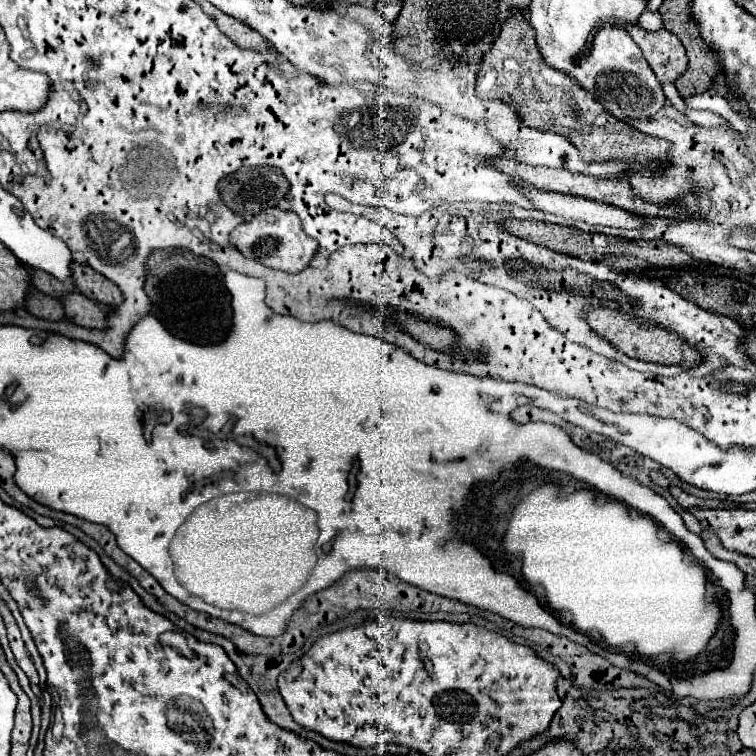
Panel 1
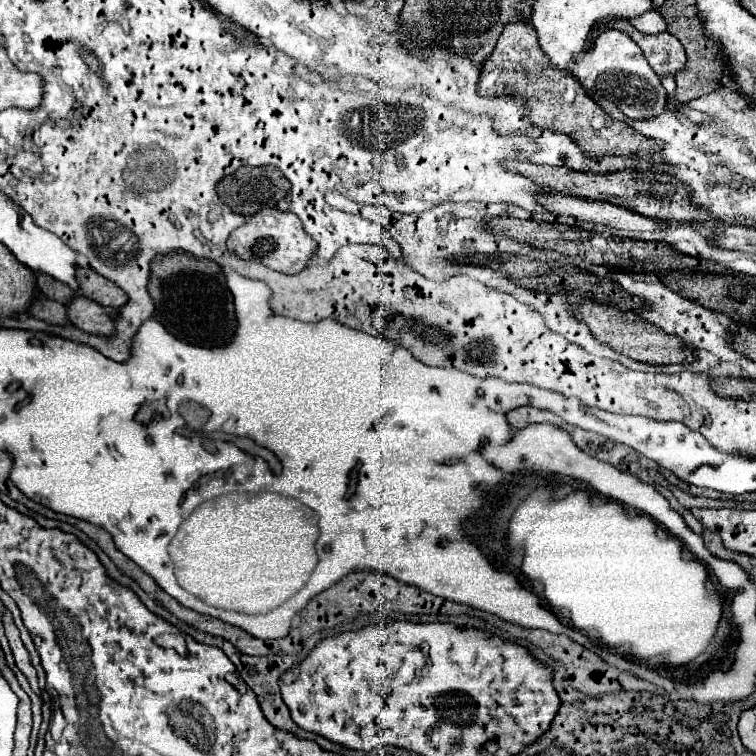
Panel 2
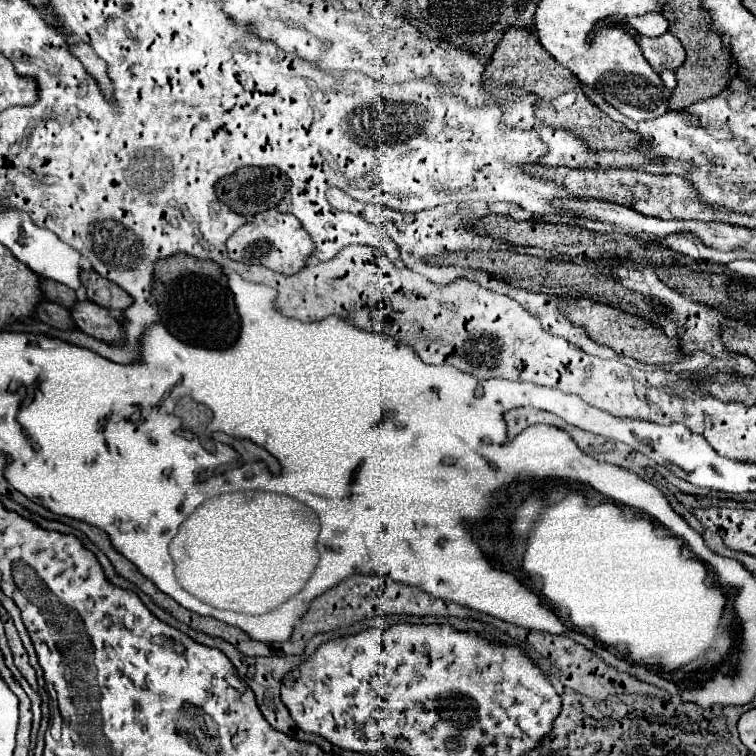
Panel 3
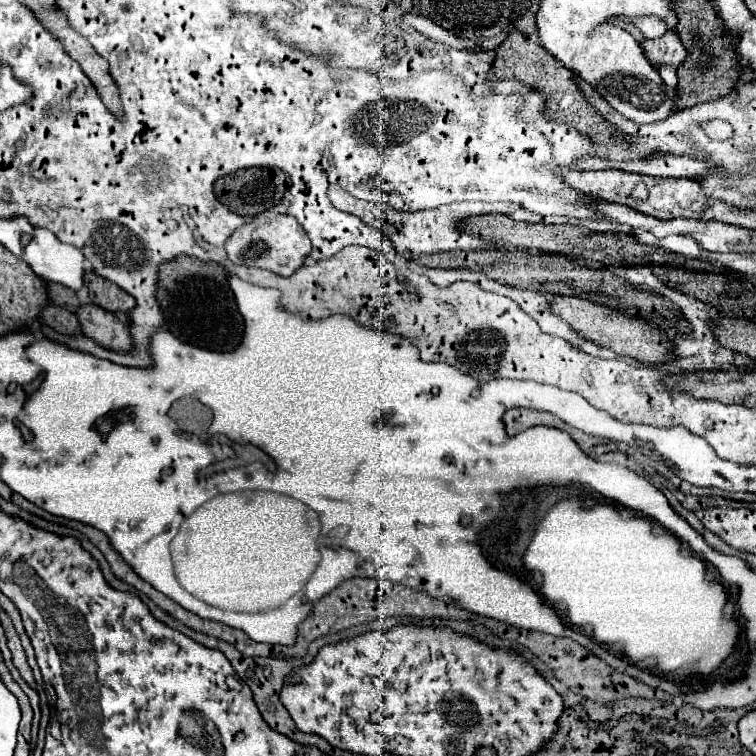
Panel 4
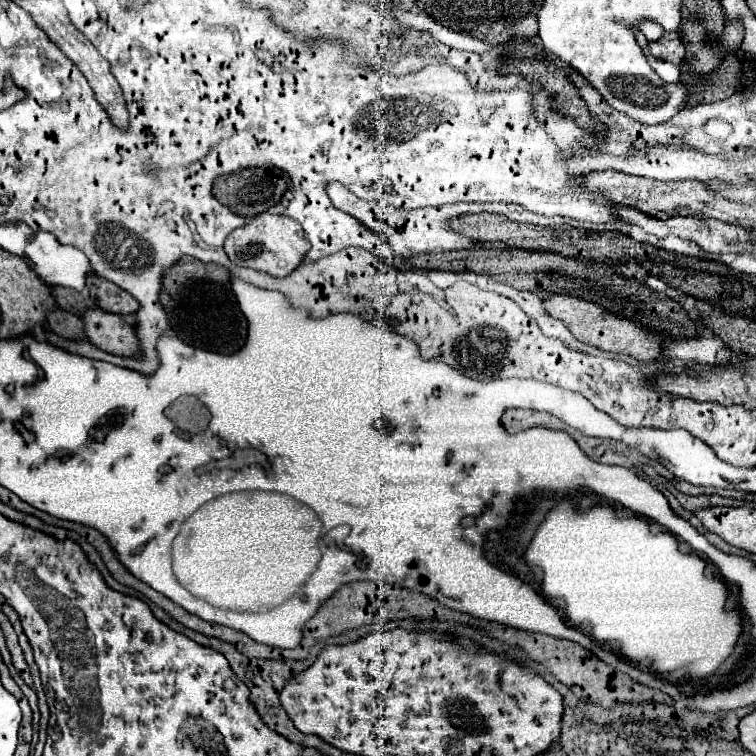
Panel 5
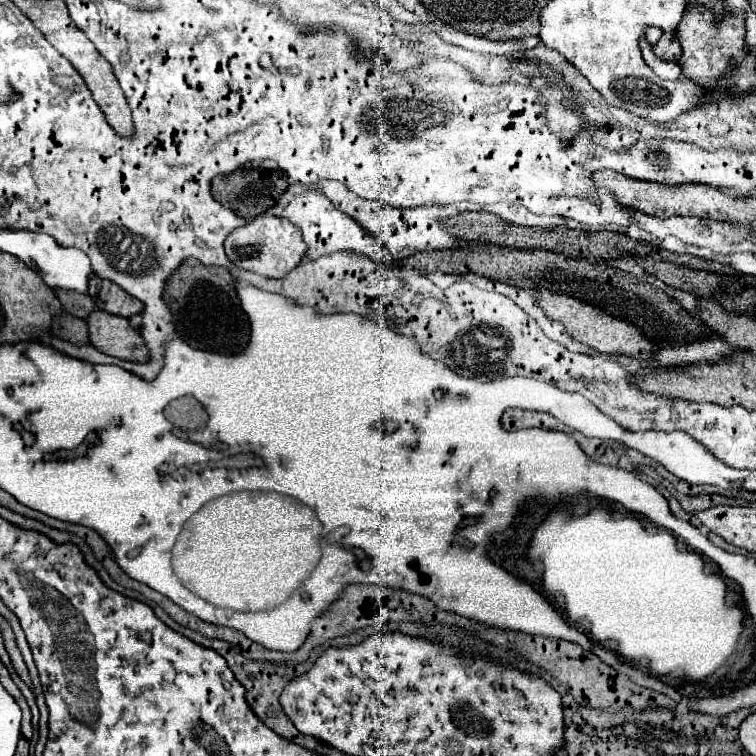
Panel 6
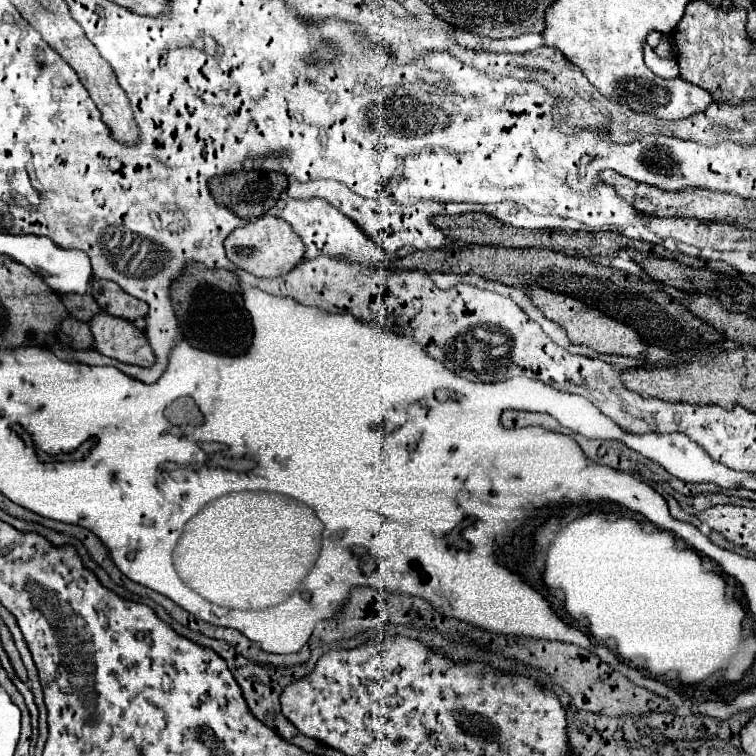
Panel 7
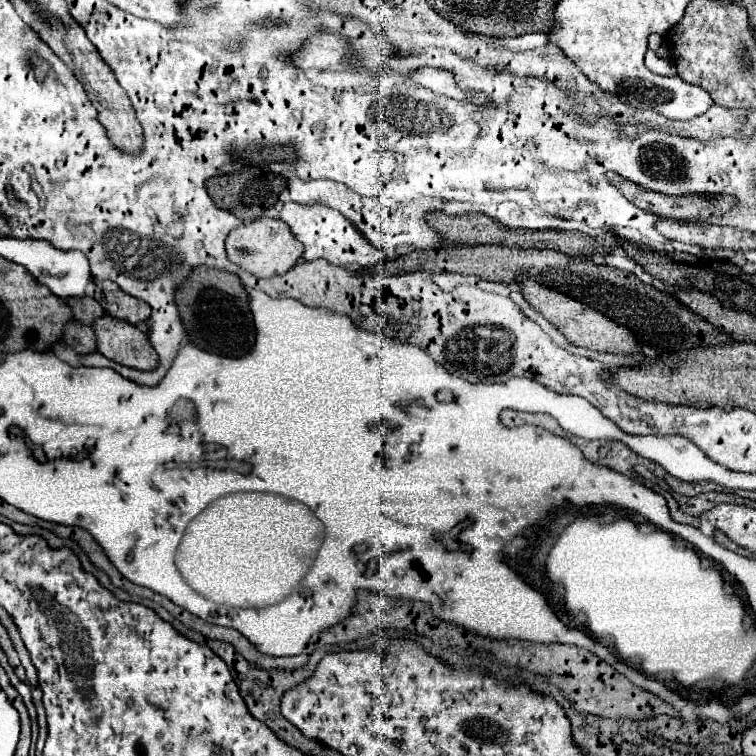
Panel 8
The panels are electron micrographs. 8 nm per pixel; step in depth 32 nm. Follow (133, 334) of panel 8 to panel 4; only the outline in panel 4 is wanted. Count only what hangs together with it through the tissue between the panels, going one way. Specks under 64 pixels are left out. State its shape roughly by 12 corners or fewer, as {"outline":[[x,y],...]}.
{"outline":[[84,304],[76,314],[86,336],[112,350],[130,348],[120,314]]}

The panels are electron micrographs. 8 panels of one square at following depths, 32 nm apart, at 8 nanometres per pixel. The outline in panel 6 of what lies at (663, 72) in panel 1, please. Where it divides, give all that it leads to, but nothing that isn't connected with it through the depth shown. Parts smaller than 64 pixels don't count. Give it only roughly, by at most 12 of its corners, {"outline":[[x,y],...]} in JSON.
{"outline":[[664,32],[652,52],[670,62],[678,62],[682,46],[672,32]]}

